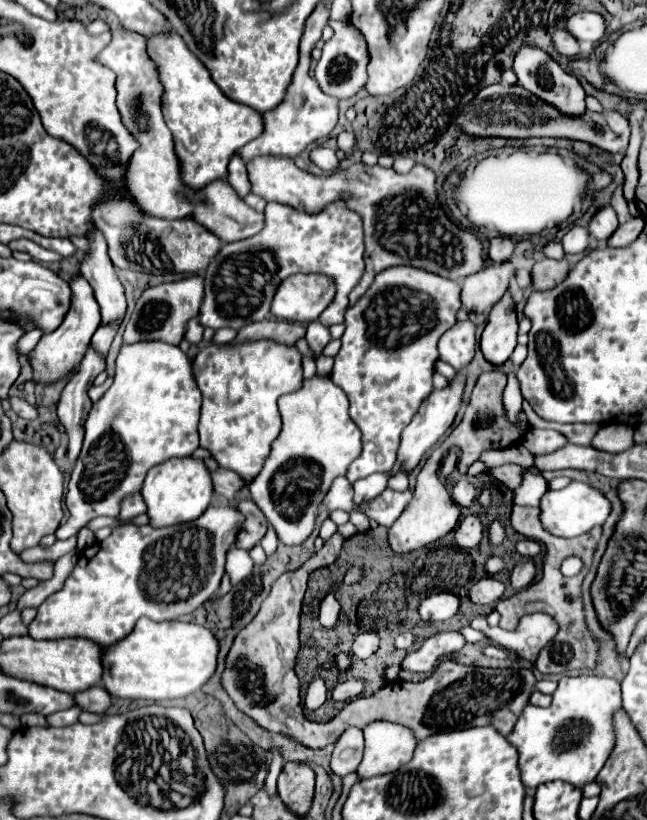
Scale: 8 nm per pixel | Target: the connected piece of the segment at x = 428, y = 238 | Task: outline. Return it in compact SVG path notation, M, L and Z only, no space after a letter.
M256 157L248 163L248 175L252 193L266 201L292 205L306 213L318 213L320 209L326 209L328 203L344 201L348 209L360 213L364 223L366 271L350 293L350 305L354 305L370 289L372 279L388 267L410 265L456 281L478 273L486 263L482 241L474 233L458 229L448 219L442 203L438 201L436 173L426 165L418 163L410 173L400 175L394 169L384 169L382 165L352 163L348 169L318 177L300 171L294 161L284 157Z

